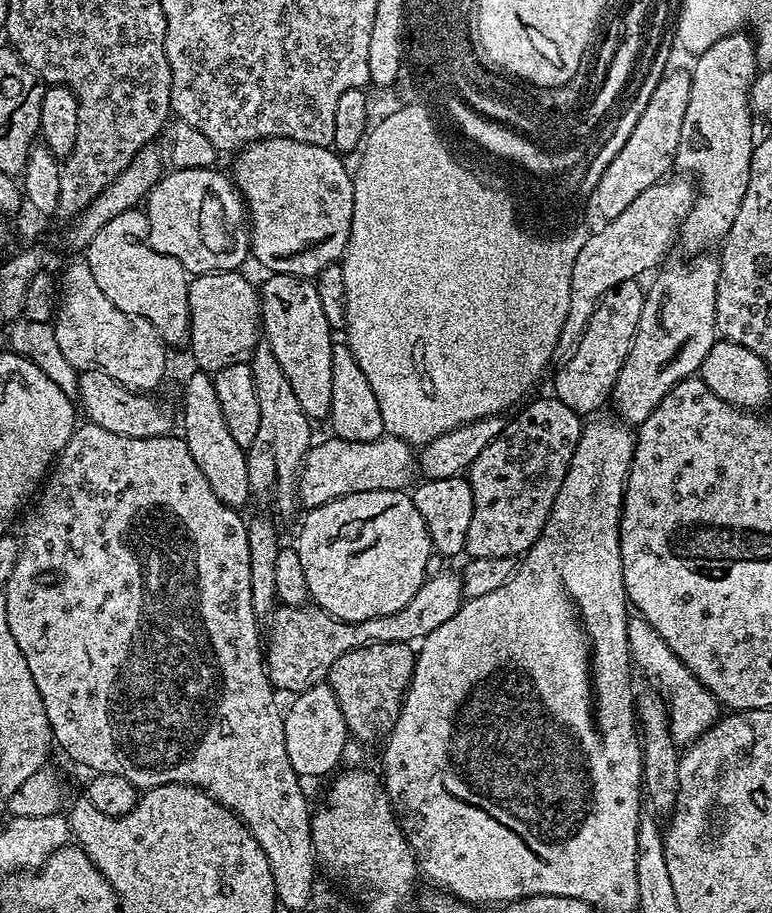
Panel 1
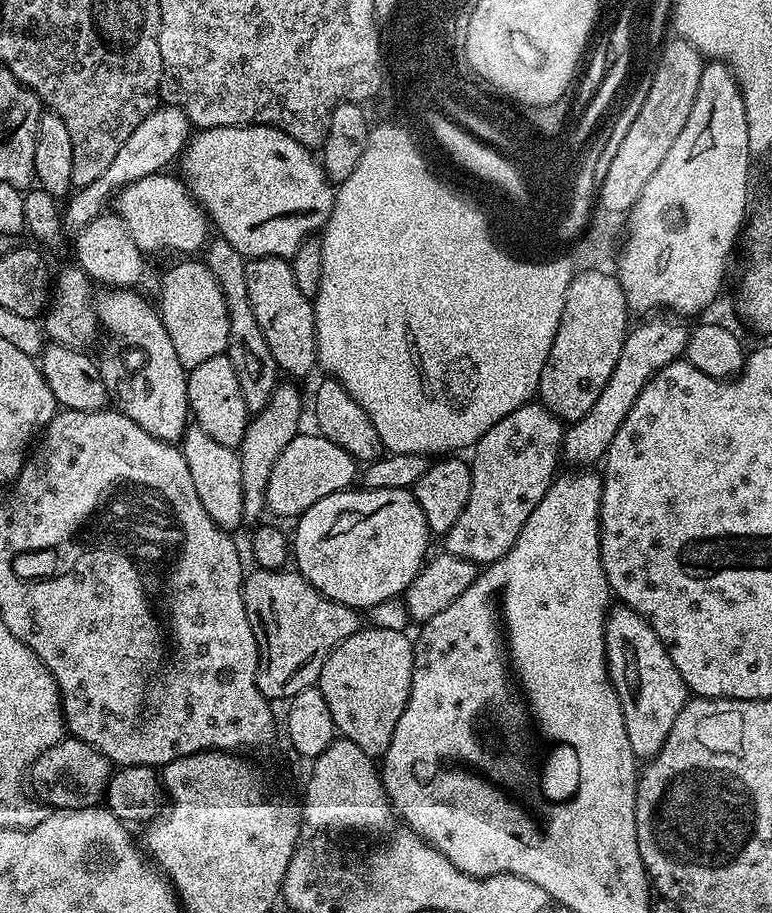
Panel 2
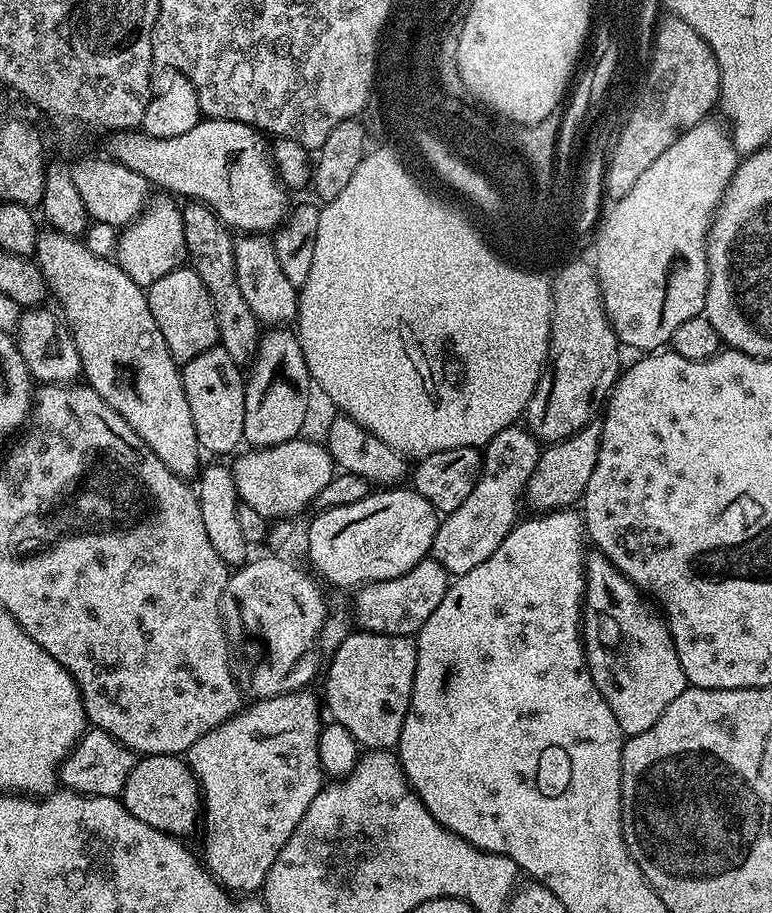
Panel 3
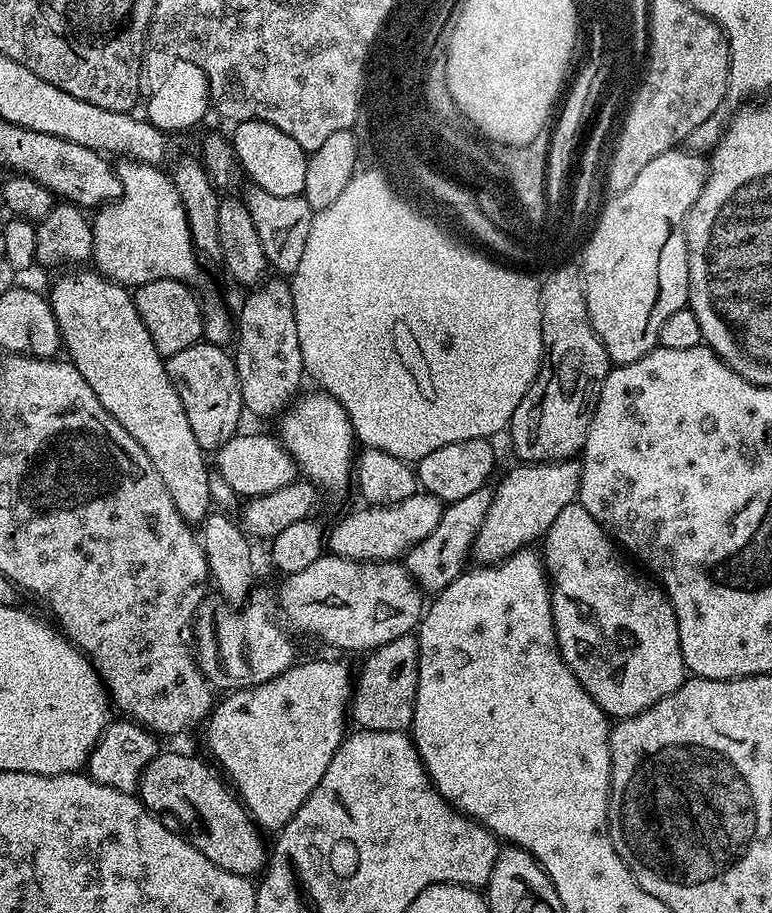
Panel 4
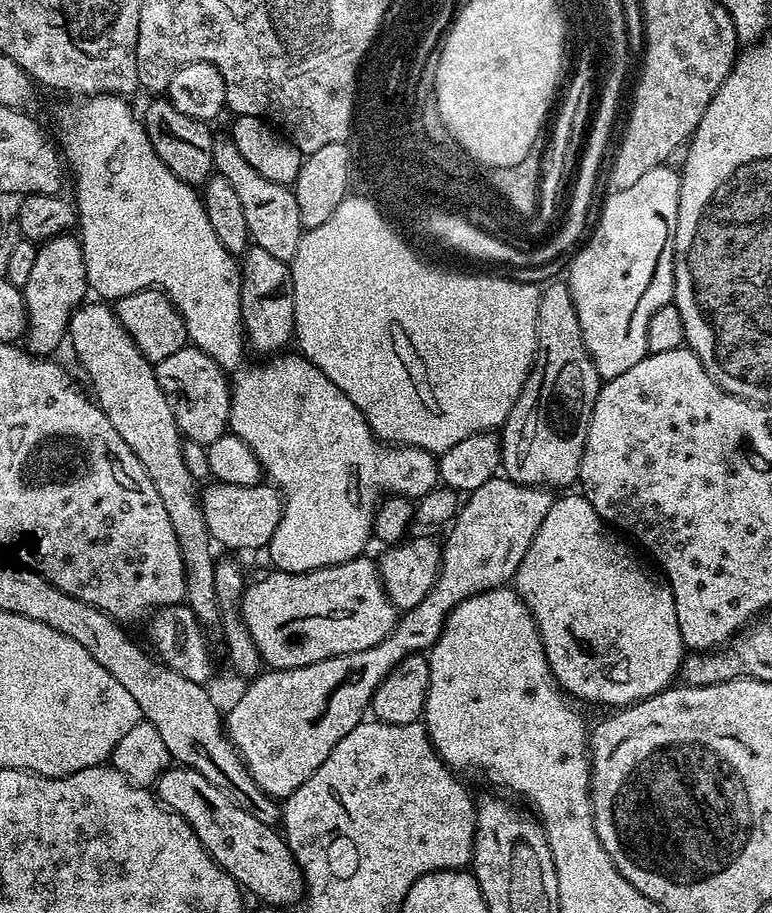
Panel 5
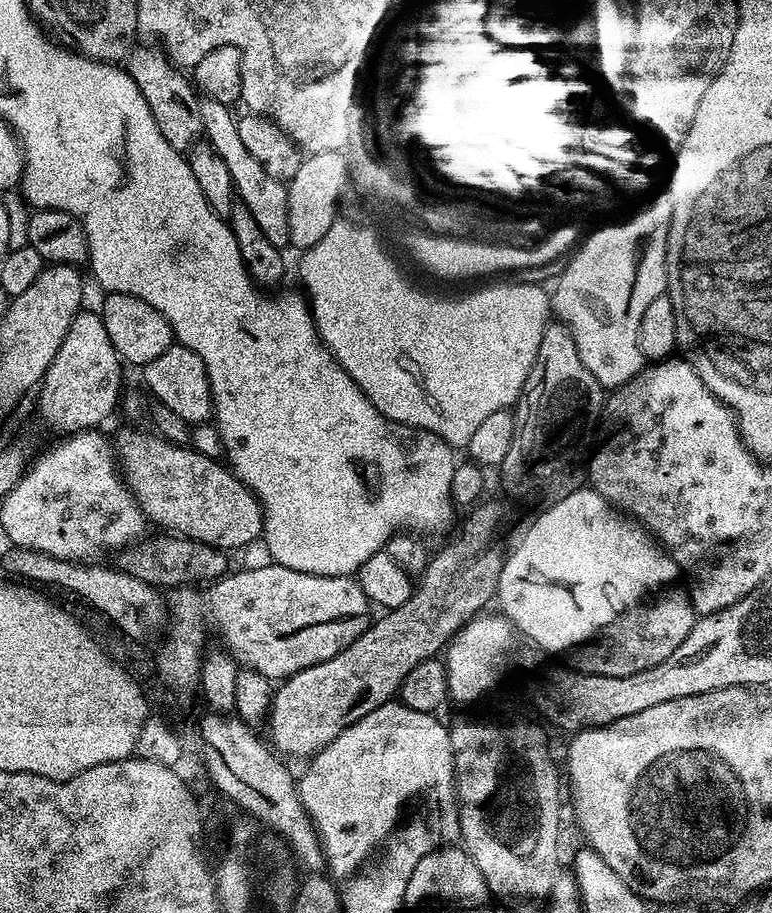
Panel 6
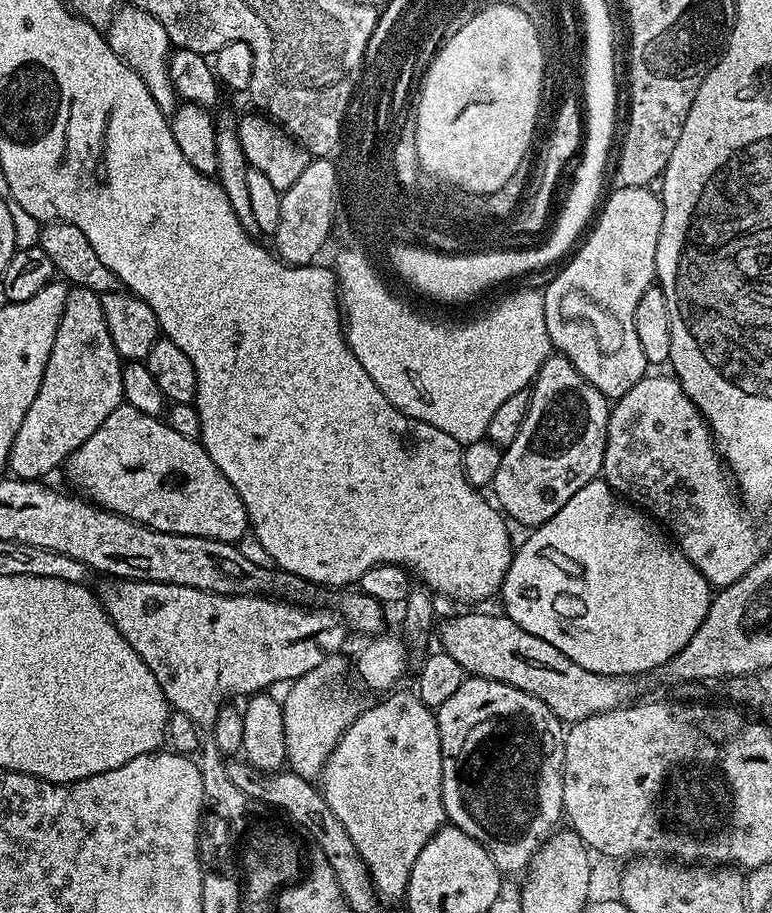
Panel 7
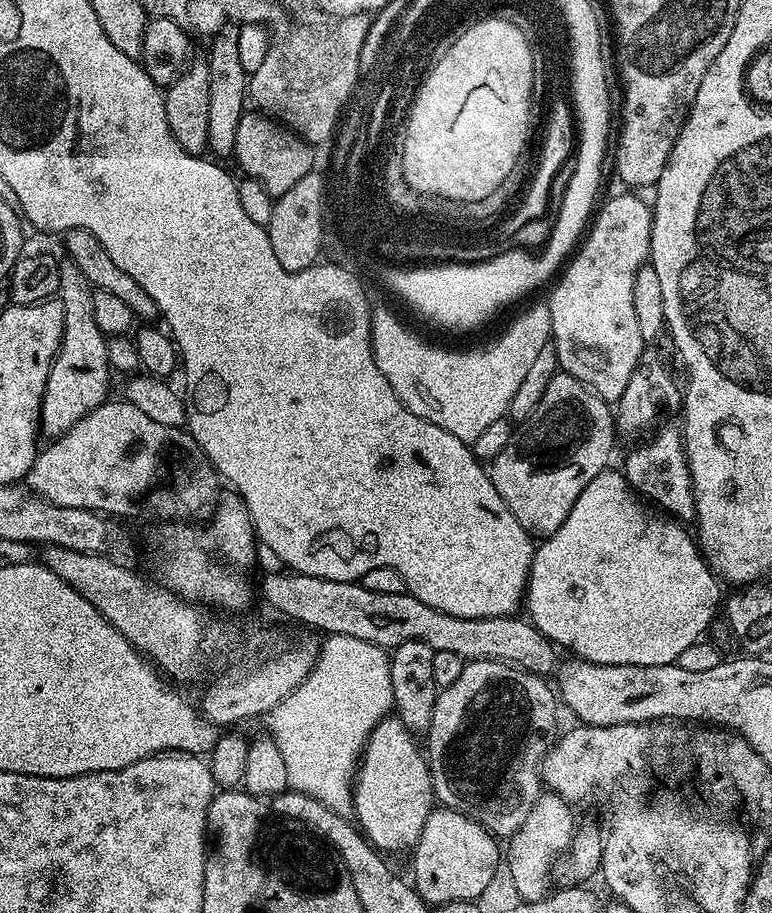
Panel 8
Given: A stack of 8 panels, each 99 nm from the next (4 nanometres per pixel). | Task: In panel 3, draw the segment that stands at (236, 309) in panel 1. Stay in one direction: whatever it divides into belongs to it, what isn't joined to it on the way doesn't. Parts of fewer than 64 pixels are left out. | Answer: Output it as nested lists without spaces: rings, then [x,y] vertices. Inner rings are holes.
[[[181,266],[170,270],[170,274],[162,274],[158,282],[147,285],[146,291],[150,314],[154,314],[154,322],[158,322],[158,330],[162,330],[162,338],[166,338],[166,346],[177,365],[189,364],[198,354],[217,347],[220,335],[218,322],[214,322],[214,306],[206,286],[202,286],[202,278],[192,267]]]

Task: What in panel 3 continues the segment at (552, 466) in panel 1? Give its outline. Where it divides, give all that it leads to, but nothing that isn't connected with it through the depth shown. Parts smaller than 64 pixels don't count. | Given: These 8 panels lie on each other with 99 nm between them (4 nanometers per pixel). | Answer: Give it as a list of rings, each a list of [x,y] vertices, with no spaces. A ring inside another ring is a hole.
[[[524,426],[502,430],[494,434],[489,444],[484,445],[484,467],[480,469],[480,477],[470,498],[466,498],[458,510],[447,513],[434,534],[431,559],[440,563],[449,577],[470,574],[474,566],[486,562],[486,558],[490,558],[498,546],[502,546],[502,538],[506,538],[506,534],[510,534],[510,530],[516,527],[521,515],[520,504],[522,508],[530,474],[534,474],[534,466],[538,466],[541,451],[541,441]]]

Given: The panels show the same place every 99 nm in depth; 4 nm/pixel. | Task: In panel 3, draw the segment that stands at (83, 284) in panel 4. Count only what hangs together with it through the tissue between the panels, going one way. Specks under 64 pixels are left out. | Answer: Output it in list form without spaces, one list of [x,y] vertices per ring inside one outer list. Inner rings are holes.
[[[41,231],[34,259],[48,283],[49,293],[64,307],[62,316],[72,333],[74,346],[78,346],[80,370],[87,387],[95,390],[98,398],[106,401],[128,423],[130,430],[134,430],[134,434],[162,458],[173,474],[195,477],[202,468],[202,449],[194,430],[194,418],[190,418],[190,402],[186,402],[181,369],[166,346],[166,338],[162,338],[162,330],[158,330],[158,322],[154,322],[154,314],[150,314],[147,291],[134,282],[115,259],[94,254],[83,239],[61,232]]]

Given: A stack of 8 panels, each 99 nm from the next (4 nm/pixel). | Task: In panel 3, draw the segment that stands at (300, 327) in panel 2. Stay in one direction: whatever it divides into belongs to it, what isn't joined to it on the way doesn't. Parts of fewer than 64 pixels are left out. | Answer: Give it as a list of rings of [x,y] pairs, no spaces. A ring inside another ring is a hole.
[[[240,234],[234,239],[234,270],[238,273],[238,290],[264,326],[288,326],[296,319],[298,290],[286,279],[286,274],[274,254],[274,242],[268,234]]]

